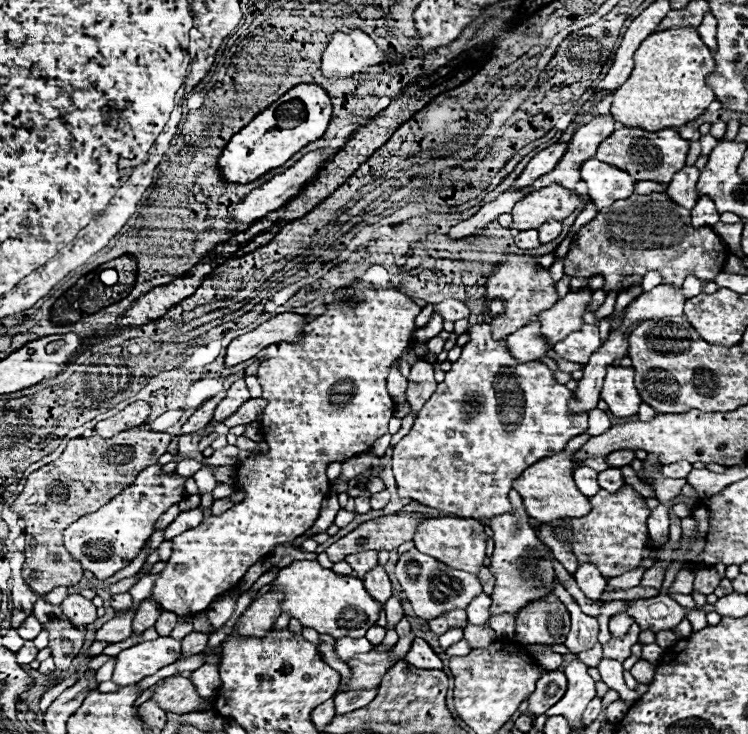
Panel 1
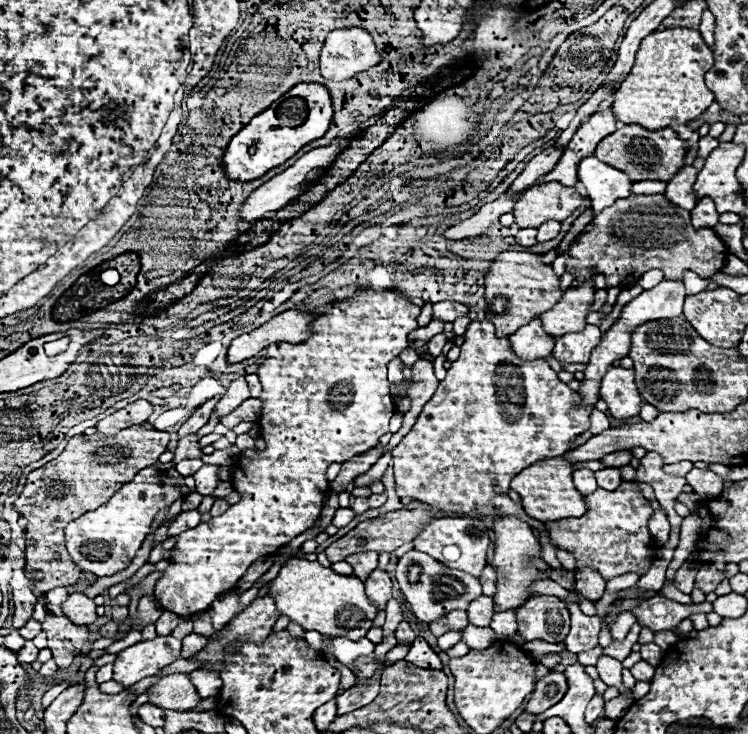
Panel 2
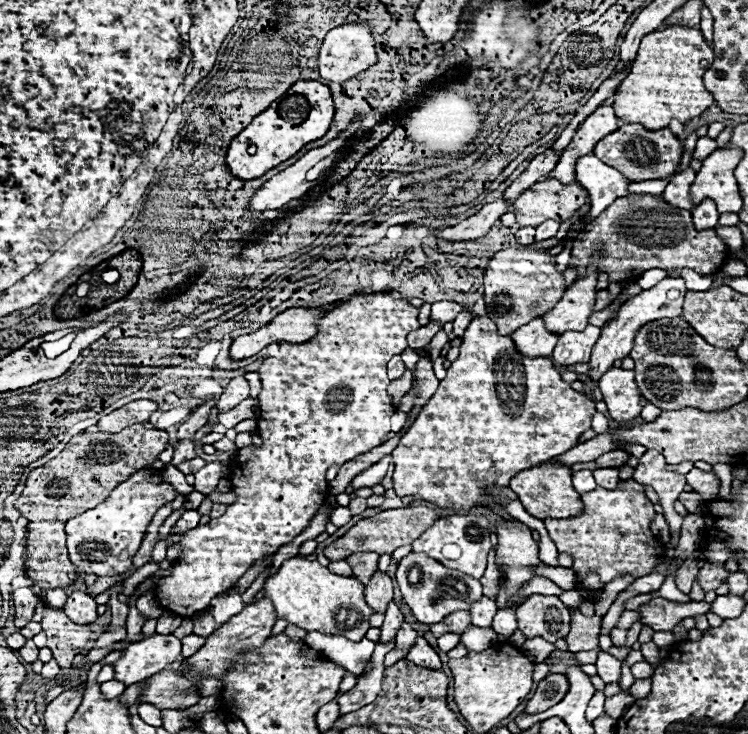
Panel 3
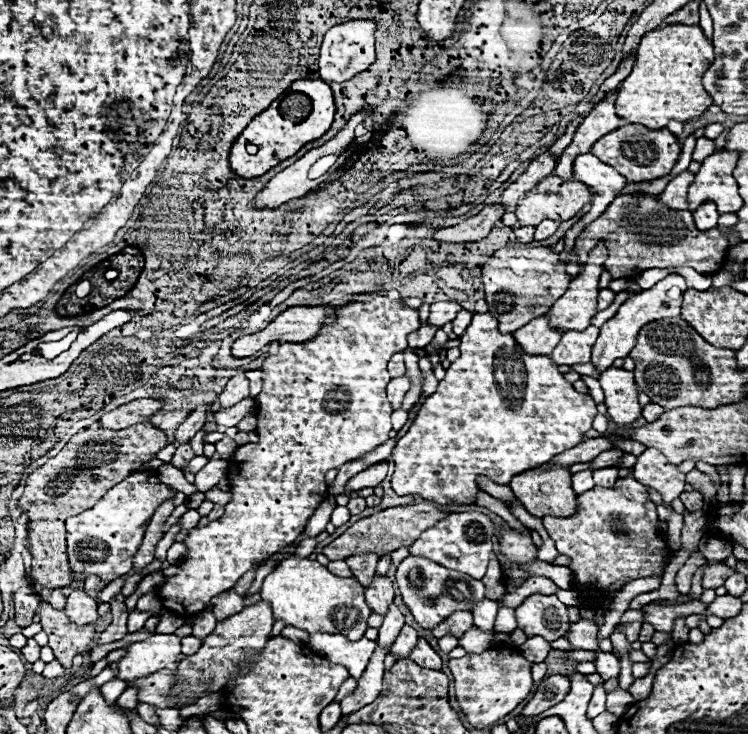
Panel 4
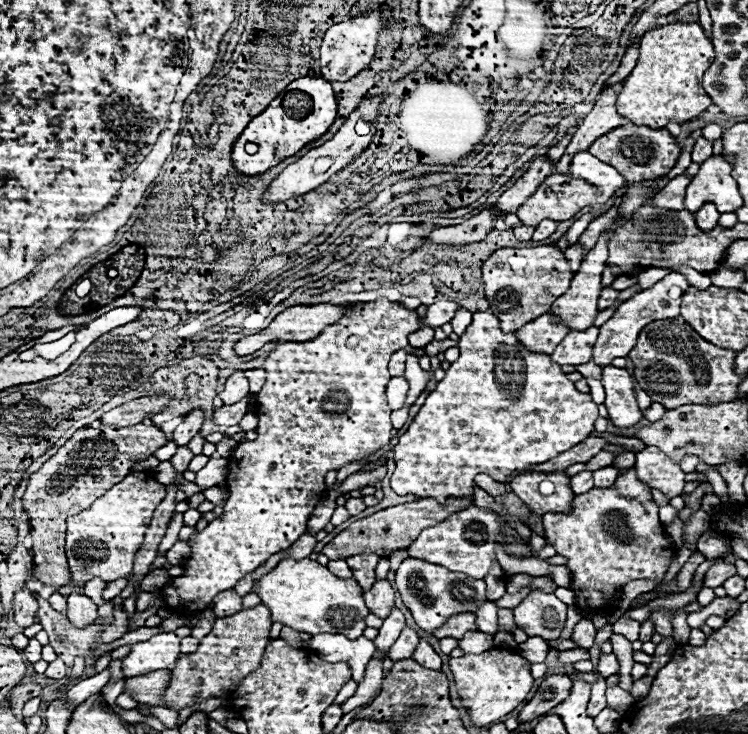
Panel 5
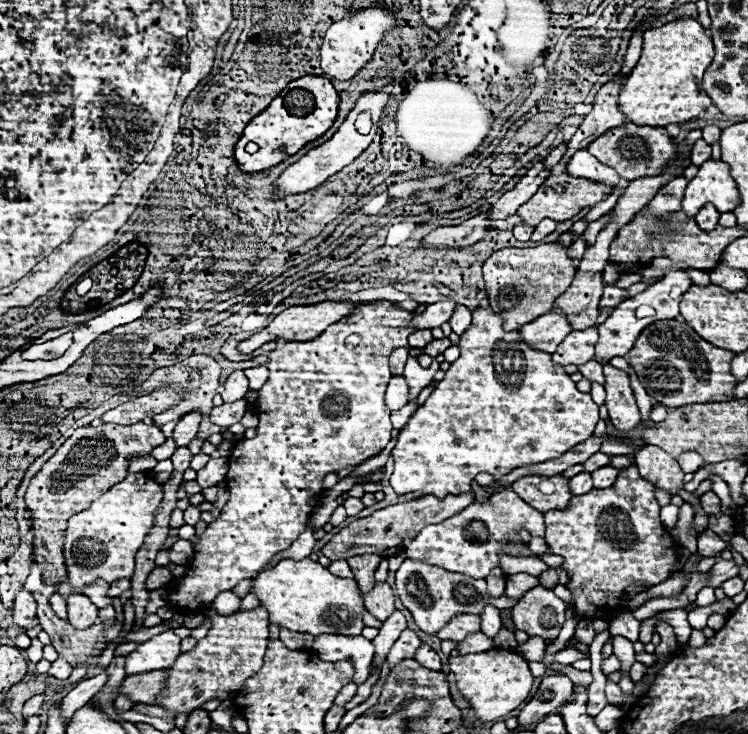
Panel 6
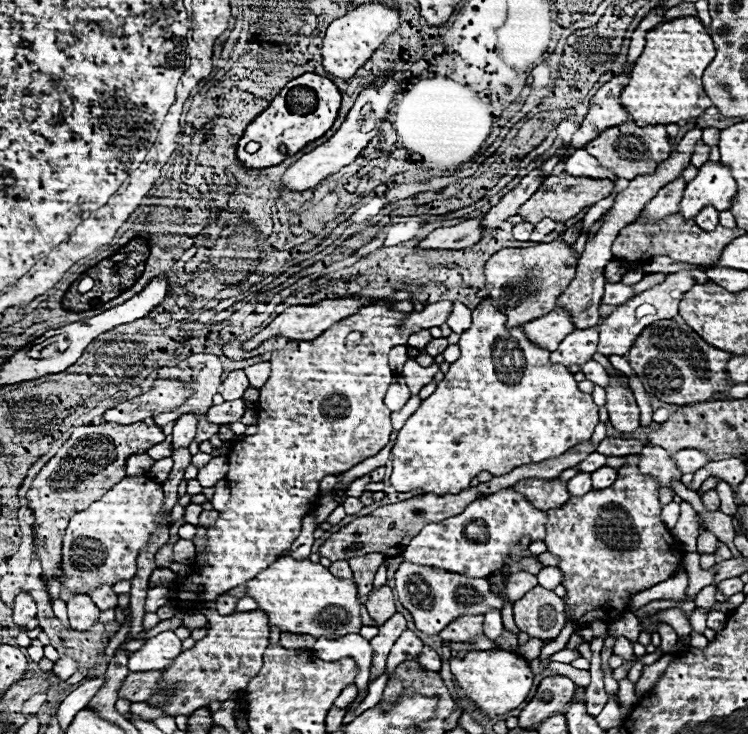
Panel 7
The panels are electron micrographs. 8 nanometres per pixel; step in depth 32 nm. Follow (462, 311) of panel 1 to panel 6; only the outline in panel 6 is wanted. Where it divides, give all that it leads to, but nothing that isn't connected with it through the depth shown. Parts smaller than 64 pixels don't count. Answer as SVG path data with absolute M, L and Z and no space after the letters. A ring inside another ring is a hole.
M442 300L442 302L436 302L436 304L428 304L422 314L414 314L412 324L414 324L416 330L422 330L422 328L438 328L444 322L450 320L450 316L454 312L454 306L456 304L450 302L450 300Z

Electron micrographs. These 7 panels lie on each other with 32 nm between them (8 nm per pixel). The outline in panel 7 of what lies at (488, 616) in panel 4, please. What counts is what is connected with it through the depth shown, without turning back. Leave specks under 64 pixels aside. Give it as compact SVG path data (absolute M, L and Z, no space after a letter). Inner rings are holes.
M490 610L484 614L484 636L488 636L490 640L498 640L498 636L502 634L504 626L502 626L502 616L500 610Z

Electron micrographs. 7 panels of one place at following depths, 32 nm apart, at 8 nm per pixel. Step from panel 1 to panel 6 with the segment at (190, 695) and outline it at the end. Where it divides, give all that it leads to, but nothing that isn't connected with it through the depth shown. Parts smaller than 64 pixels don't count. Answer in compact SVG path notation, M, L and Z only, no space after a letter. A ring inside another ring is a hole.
M152 670L150 674L126 676L120 694L128 696L132 702L154 704L154 696L162 690L166 670Z

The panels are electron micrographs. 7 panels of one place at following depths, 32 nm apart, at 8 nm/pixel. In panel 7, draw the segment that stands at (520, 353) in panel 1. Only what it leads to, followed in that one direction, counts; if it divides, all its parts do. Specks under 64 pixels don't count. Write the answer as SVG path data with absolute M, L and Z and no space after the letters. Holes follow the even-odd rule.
M558 308L542 318L536 318L534 322L526 322L522 328L534 344L552 352L558 346L558 342L562 342L562 338L566 338L566 334L574 330L574 324L570 312Z

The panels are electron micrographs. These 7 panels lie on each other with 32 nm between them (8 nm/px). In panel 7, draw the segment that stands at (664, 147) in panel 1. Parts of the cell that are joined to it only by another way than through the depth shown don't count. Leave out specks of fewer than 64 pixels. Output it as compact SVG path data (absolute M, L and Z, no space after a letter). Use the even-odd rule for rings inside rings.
M626 122L622 126L606 128L602 134L598 134L598 138L586 144L586 150L594 154L594 158L598 158L600 166L606 166L606 170L614 170L618 178L632 180L640 174L652 174L658 168L658 164L672 154L674 148L666 134L666 126L658 124L640 128L634 122Z

